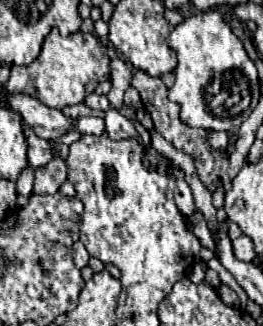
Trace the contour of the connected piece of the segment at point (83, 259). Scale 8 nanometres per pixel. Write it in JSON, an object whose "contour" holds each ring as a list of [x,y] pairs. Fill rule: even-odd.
{"contour":[[[77,241],[77,243],[73,245],[73,259],[75,259],[75,267],[77,267],[77,269],[83,269],[83,267],[89,263],[89,259],[91,259],[91,255],[89,255],[87,249],[81,245],[81,241]]]}

